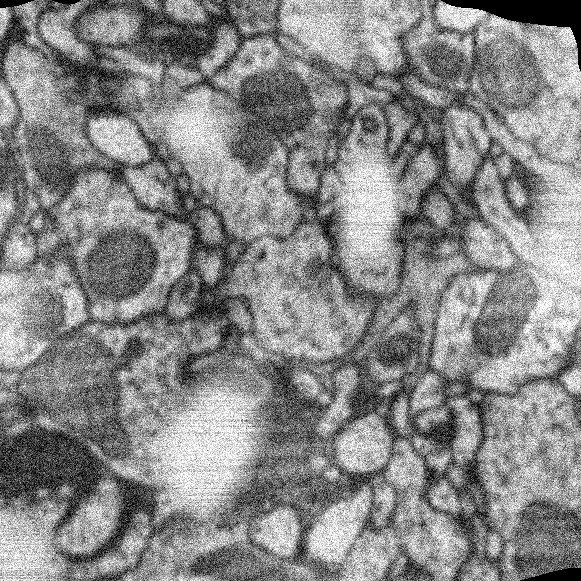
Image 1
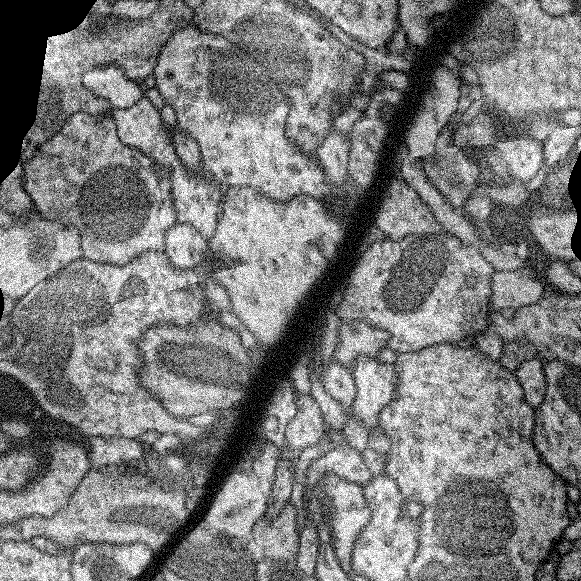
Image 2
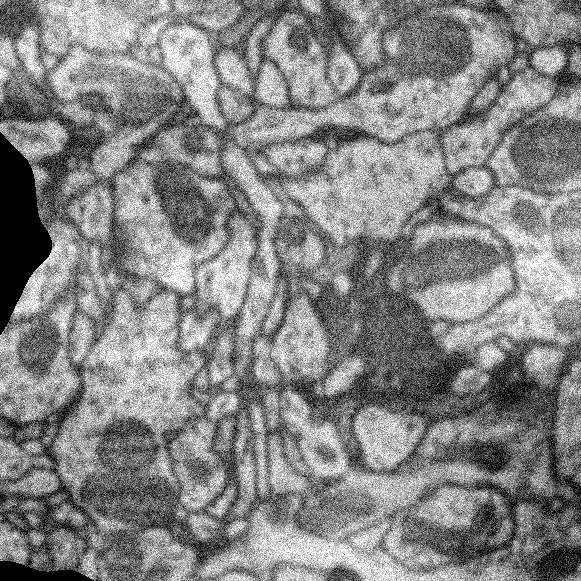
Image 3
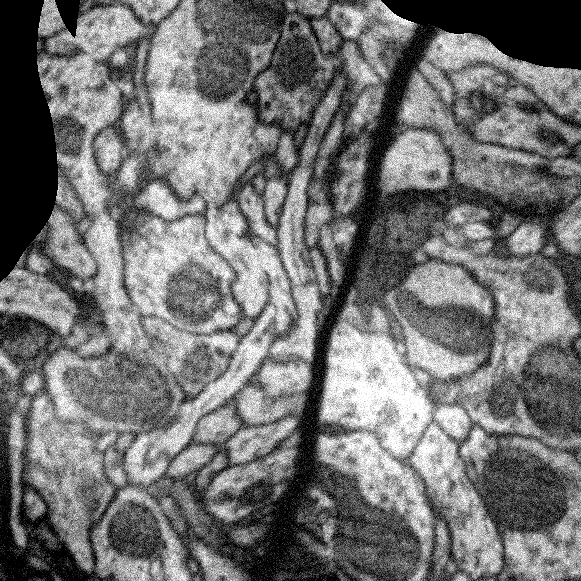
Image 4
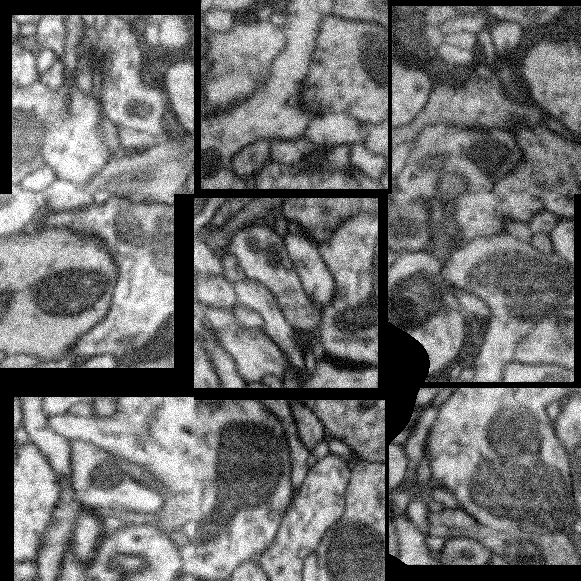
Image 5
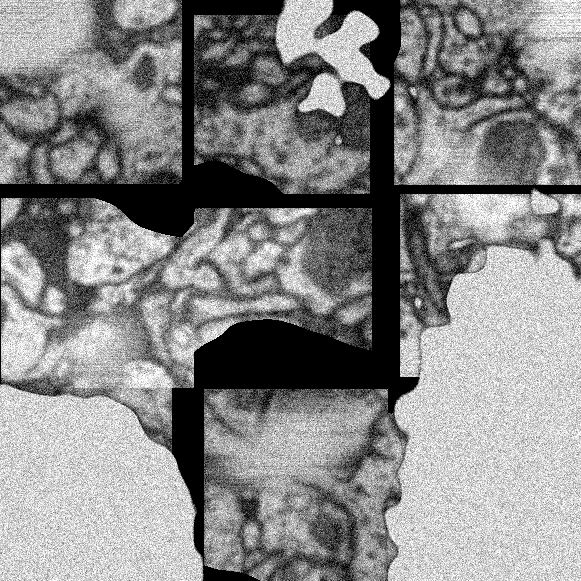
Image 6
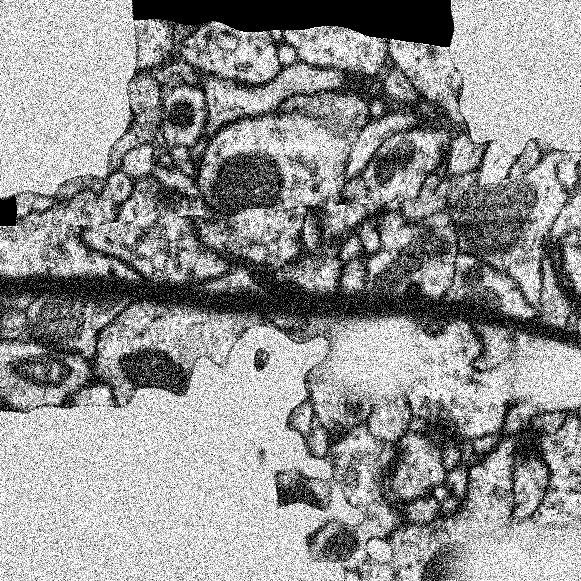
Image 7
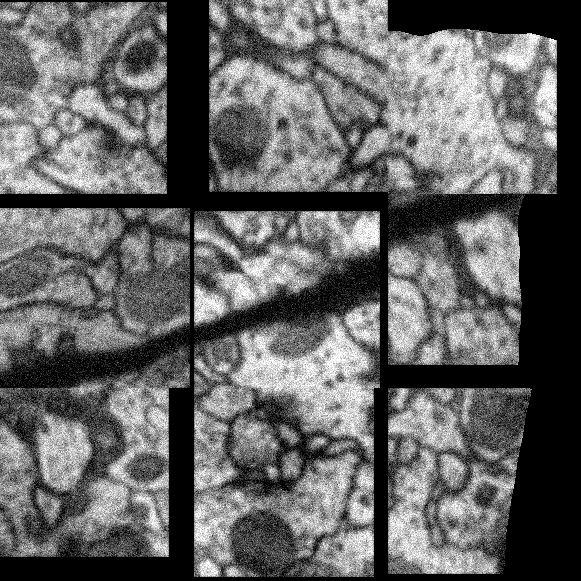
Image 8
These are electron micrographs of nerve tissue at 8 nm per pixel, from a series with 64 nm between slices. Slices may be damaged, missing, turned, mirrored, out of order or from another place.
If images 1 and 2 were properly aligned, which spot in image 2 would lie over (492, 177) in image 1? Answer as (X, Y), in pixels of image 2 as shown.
(452, 134)

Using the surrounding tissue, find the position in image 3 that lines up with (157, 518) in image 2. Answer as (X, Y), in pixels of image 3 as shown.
(448, 454)

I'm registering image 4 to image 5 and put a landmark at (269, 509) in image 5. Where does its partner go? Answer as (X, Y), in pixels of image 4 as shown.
(409, 510)

